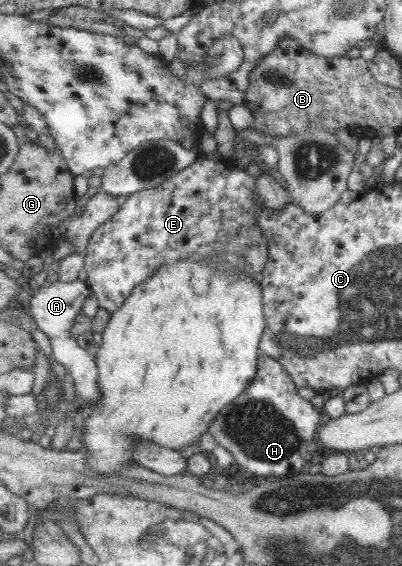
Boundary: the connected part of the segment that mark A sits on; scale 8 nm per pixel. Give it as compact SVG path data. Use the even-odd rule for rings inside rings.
M56 280L54 283L45 283L42 288L32 290L30 299L30 314L37 322L37 326L48 338L52 344L52 354L54 360L60 363L72 376L76 394L84 398L91 408L97 407L97 402L101 399L101 390L99 387L100 371L96 357L88 350L78 346L78 342L73 336L73 324L76 317L84 312L86 300L93 295L88 284L82 280L72 282L61 282Z

